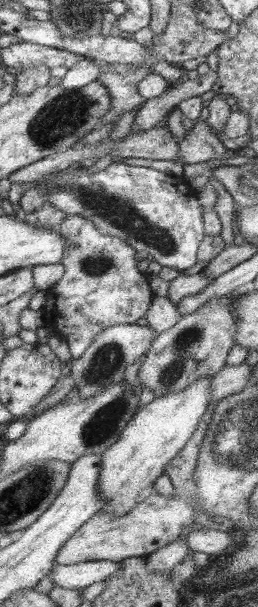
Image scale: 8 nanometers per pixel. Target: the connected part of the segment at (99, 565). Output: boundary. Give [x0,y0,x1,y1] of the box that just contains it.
[50,561,120,589]

